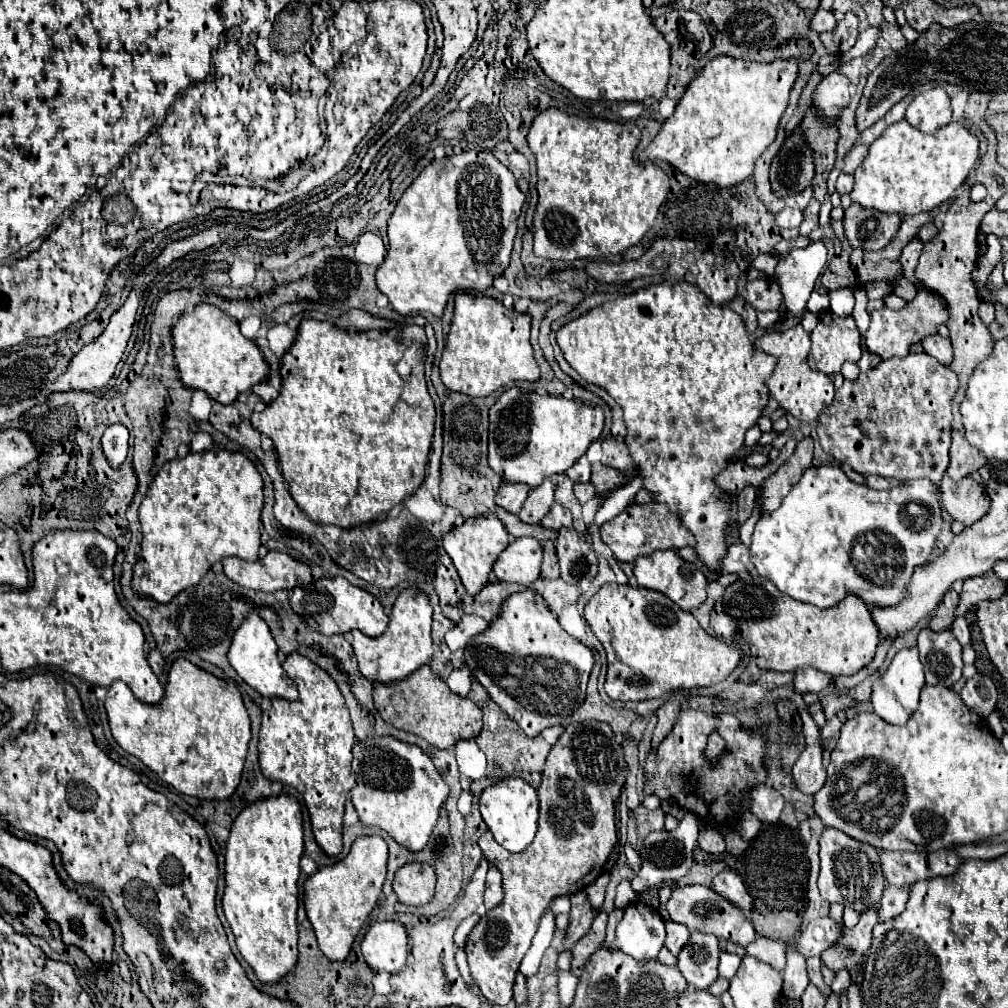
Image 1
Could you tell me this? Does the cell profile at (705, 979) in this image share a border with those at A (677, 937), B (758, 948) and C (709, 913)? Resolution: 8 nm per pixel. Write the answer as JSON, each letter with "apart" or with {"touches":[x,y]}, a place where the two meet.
{"A":{"touches":[684,944]},"B":"apart","C":{"touches":[706,933]}}

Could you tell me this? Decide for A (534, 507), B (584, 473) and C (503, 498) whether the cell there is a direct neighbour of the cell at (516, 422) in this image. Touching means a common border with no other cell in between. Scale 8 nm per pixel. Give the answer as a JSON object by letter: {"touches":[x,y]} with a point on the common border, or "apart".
{"A":{"touches":[540,484]},"B":{"touches":[575,462]},"C":{"touches":[518,482]}}

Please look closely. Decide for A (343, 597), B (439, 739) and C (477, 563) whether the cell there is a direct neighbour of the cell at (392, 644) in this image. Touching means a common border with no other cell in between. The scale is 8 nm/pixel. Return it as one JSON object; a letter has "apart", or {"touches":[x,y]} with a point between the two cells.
{"A":{"touches":[372,636]},"B":{"touches":[402,678]},"C":"apart"}

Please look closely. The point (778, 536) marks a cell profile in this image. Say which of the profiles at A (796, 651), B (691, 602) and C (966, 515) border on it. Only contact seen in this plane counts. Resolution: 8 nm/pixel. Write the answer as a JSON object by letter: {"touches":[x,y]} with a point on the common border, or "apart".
{"A":{"touches":[809,602]},"B":"apart","C":{"touches":[942,495]}}

